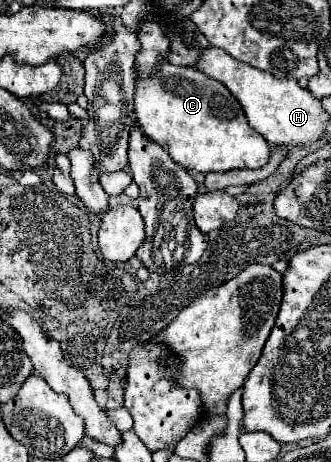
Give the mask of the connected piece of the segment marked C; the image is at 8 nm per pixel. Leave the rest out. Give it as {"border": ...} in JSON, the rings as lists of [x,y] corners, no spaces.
{"border":[[[167,61],[159,63],[159,69],[151,79],[135,79],[135,123],[145,135],[159,143],[175,163],[185,169],[195,169],[201,173],[229,171],[229,169],[257,169],[269,161],[271,147],[265,137],[249,127],[239,101],[229,93],[219,81],[199,73],[195,67],[179,67]]]}

